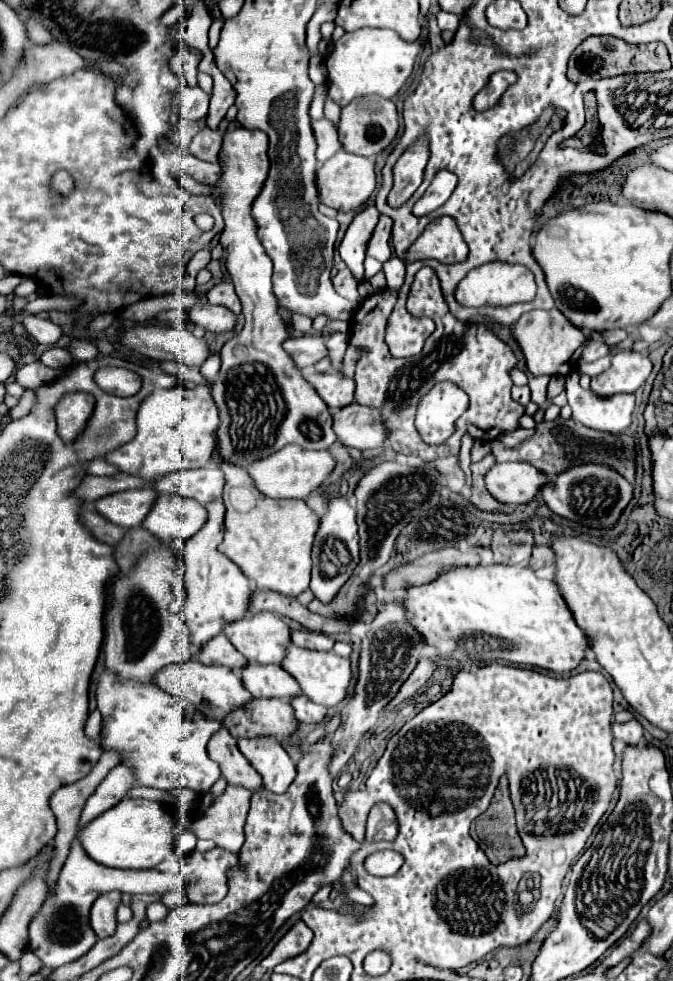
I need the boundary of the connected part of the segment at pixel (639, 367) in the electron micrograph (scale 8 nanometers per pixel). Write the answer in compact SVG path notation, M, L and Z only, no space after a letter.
M635 350L615 352L609 370L591 378L591 390L599 396L611 396L619 392L635 392L651 374L651 360L647 354Z

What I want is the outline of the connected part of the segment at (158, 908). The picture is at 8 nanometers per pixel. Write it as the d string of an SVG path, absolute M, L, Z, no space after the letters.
M153 902L147 906L147 920L149 922L155 922L155 920L161 920L163 916L167 916L167 908L161 904L161 902Z

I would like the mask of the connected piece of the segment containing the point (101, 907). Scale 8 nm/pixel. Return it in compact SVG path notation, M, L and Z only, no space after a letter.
M119 892L101 894L93 902L89 924L91 924L97 938L107 938L107 936L111 936L115 932L115 928L117 928L115 910L117 910L119 904L121 904L121 894Z

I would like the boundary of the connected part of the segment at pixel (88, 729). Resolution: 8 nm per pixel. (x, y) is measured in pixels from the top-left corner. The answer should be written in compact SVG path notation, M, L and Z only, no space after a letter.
M95 710L89 720L87 720L87 726L85 726L85 734L89 738L99 738L99 730L101 730L101 714L99 710Z

